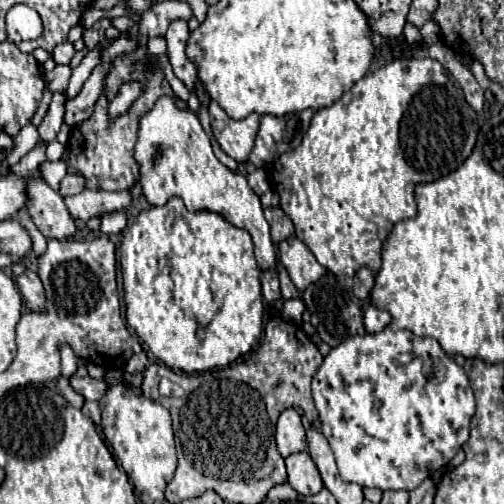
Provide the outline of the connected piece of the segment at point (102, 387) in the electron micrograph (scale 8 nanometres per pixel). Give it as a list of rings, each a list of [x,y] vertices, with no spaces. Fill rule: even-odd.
[[[86,376],[86,378],[70,378],[70,384],[72,384],[72,388],[76,388],[86,400],[100,400],[104,394],[106,394],[106,390],[110,388],[110,384],[104,380],[104,378],[100,378],[100,380],[96,380],[96,378],[90,378],[90,376]]]

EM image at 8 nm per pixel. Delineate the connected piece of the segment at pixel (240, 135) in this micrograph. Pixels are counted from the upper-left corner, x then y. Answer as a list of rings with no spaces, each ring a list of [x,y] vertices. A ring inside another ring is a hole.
[[[214,100],[208,104],[208,114],[212,122],[212,132],[220,148],[234,158],[236,162],[246,162],[248,152],[252,150],[260,116],[250,114],[242,120],[232,120]]]

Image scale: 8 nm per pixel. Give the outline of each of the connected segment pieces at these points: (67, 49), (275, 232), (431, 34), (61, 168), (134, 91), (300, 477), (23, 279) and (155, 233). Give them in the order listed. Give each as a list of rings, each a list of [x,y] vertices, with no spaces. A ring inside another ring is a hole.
[[[64,42],[64,44],[58,44],[56,48],[54,48],[54,52],[52,52],[52,58],[54,58],[54,62],[56,64],[68,64],[70,60],[72,60],[72,56],[74,56],[74,46],[70,44],[70,42]]]
[[[270,206],[264,210],[264,214],[266,214],[266,220],[272,228],[272,240],[274,242],[282,242],[282,240],[294,236],[294,224],[284,214],[284,210],[280,206]]]
[[[428,20],[428,22],[420,28],[420,32],[422,32],[422,36],[424,36],[424,40],[426,40],[428,44],[436,44],[436,42],[440,40],[440,28],[438,28],[438,24],[436,24],[434,20]]]
[[[46,160],[46,162],[40,164],[40,174],[42,174],[44,182],[46,182],[52,190],[56,190],[56,188],[60,186],[60,180],[66,176],[66,162],[64,162],[64,160],[58,160],[58,162]]]
[[[136,82],[122,84],[116,100],[112,100],[112,104],[110,104],[110,116],[124,114],[130,108],[132,100],[136,100],[138,96],[140,96],[140,84],[136,84]]]
[[[298,452],[288,456],[286,470],[288,470],[288,484],[304,496],[312,496],[324,488],[320,472],[308,452]]]
[[[26,270],[20,278],[16,278],[16,284],[18,284],[18,290],[20,290],[26,306],[32,312],[42,312],[46,296],[44,296],[44,286],[42,286],[40,276],[32,270]]]
[[[170,198],[164,206],[152,206],[136,216],[124,230],[120,256],[126,322],[166,366],[182,372],[220,368],[258,344],[263,332],[264,299],[254,244],[246,230],[232,226],[216,212],[188,212],[180,198]]]

